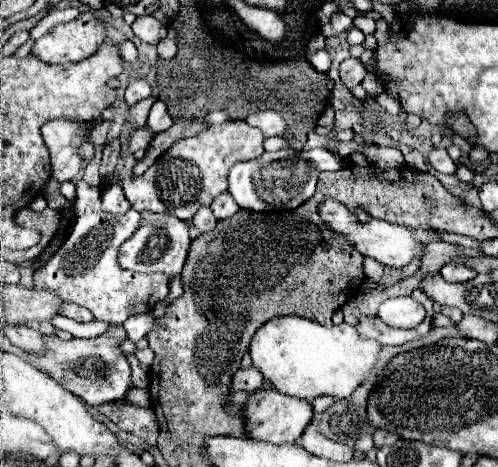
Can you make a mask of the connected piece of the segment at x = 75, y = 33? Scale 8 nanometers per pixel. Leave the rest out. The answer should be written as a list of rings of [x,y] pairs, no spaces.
[[[92,12],[80,14],[76,20],[58,24],[32,46],[32,56],[48,64],[80,62],[90,58],[104,42],[104,24]]]

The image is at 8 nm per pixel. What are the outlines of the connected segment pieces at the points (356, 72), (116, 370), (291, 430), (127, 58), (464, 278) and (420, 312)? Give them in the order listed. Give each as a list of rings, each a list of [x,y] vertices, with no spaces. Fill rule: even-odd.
[[[348,58],[340,64],[340,80],[346,88],[354,88],[362,82],[366,74],[366,68],[362,66],[362,62],[358,58]]]
[[[112,326],[108,332],[94,340],[60,340],[56,336],[44,336],[48,344],[46,356],[30,354],[30,362],[50,374],[58,384],[68,388],[72,394],[82,398],[90,406],[100,406],[108,402],[122,400],[132,388],[132,374],[126,356],[120,352],[120,342],[126,338],[122,326]]]
[[[258,390],[250,396],[246,408],[246,430],[252,438],[264,440],[270,444],[292,444],[298,442],[304,428],[312,420],[312,404],[288,394],[282,394],[278,390]]]
[[[126,40],[126,42],[120,44],[120,54],[122,54],[124,62],[128,62],[128,64],[136,62],[136,58],[138,58],[138,50],[136,50],[136,46],[130,40]]]
[[[446,264],[442,270],[440,270],[440,274],[442,274],[442,278],[446,280],[446,282],[468,282],[468,280],[472,280],[472,278],[476,278],[476,272],[474,270],[470,270],[470,268],[466,268],[464,264]]]
[[[400,296],[382,302],[378,318],[392,328],[414,328],[426,318],[426,310],[412,296]]]

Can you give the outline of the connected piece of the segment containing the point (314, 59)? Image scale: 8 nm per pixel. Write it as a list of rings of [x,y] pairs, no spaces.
[[[320,50],[320,52],[316,52],[316,54],[310,56],[310,64],[312,64],[318,72],[324,72],[324,74],[326,74],[326,72],[330,70],[332,60],[330,60],[330,56],[328,56],[326,50]]]

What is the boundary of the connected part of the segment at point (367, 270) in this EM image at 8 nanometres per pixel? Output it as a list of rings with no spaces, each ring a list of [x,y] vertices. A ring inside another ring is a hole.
[[[366,258],[366,260],[364,260],[364,274],[366,274],[366,278],[368,278],[368,280],[378,282],[378,280],[380,280],[380,276],[384,274],[384,266],[380,266],[380,264],[378,264],[378,262],[374,262],[372,258]]]

